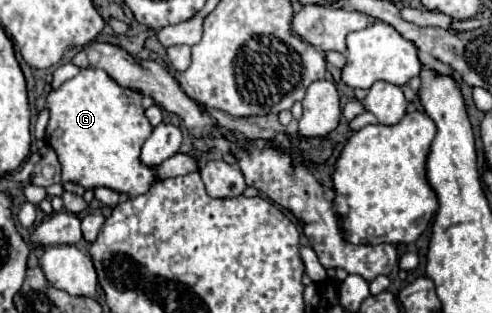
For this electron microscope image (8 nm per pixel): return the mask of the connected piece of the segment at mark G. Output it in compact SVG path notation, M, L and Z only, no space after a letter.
M85 69L47 95L51 119L45 139L59 157L63 183L75 183L83 189L107 187L129 199L151 189L157 179L155 167L139 159L141 145L151 135L141 101L143 93L117 85L103 69Z

